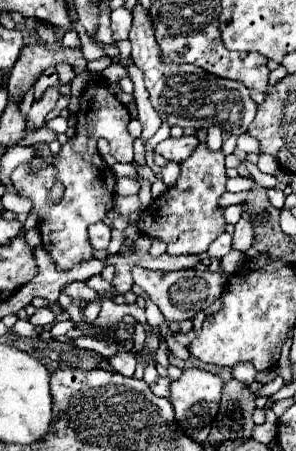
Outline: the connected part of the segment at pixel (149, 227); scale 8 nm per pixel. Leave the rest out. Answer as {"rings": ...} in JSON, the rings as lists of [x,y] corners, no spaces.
{"rings":[[[206,128],[196,130],[198,146],[196,150],[180,162],[180,176],[174,186],[160,194],[148,208],[146,214],[140,214],[138,230],[150,238],[166,242],[168,254],[202,254],[208,246],[224,232],[226,220],[222,210],[218,210],[218,200],[226,190],[226,168],[222,150],[210,152],[206,146]]]}

